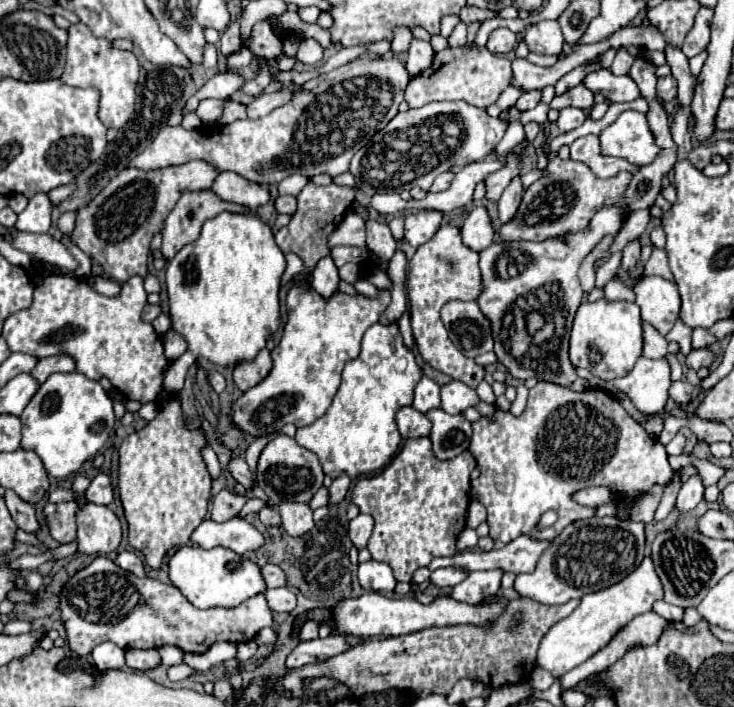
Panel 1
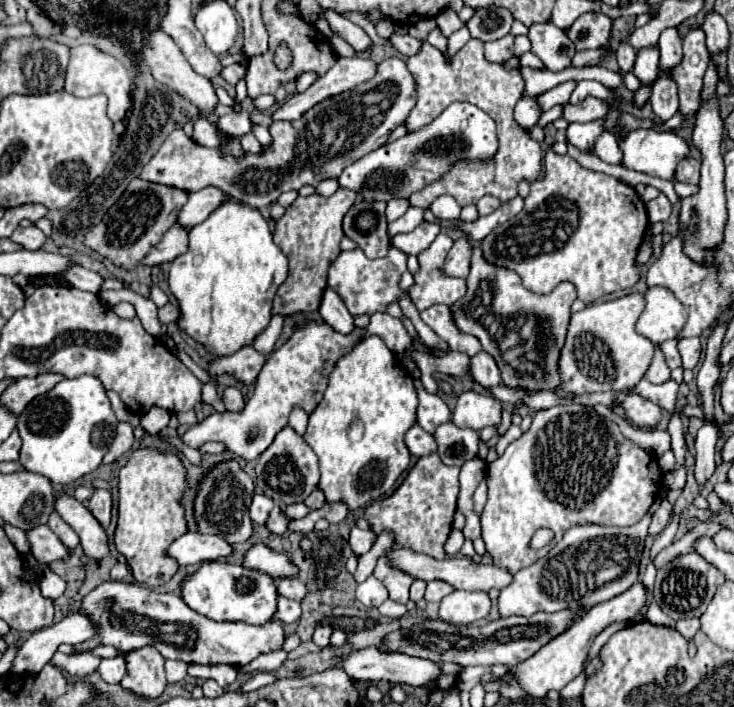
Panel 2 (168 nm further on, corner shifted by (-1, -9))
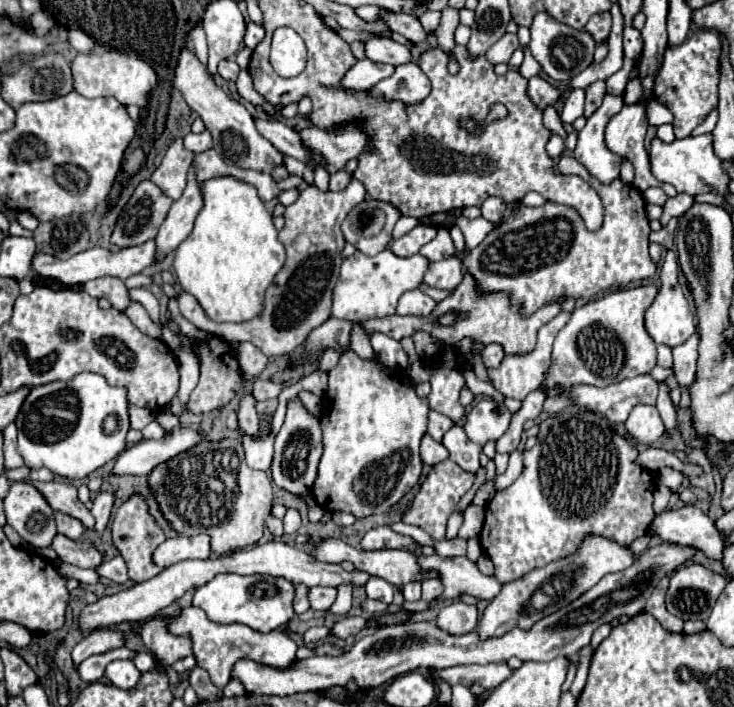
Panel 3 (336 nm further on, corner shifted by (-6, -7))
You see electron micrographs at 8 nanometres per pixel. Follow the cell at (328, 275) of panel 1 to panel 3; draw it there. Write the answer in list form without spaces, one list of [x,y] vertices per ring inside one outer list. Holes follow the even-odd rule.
[[[353,322],[353,328],[351,328],[351,350],[357,352],[361,358],[373,358],[375,356],[371,342],[369,342],[369,336],[365,334],[365,330],[359,322]]]

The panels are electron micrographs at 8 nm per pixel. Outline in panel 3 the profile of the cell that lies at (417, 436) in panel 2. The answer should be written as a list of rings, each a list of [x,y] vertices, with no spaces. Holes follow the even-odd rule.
[[[429,434],[423,436],[423,440],[421,440],[421,460],[423,460],[425,464],[429,464],[429,466],[439,464],[439,462],[443,462],[447,456],[449,456],[449,454],[447,454],[447,448],[445,448],[441,442],[435,442]]]

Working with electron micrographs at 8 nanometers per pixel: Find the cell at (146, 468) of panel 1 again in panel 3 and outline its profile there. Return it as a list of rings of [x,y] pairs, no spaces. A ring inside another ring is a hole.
[[[133,494],[129,496],[119,508],[117,514],[113,518],[113,544],[117,546],[117,550],[121,552],[121,556],[127,562],[129,568],[129,578],[135,582],[145,582],[155,578],[157,574],[163,572],[161,566],[157,566],[153,562],[153,550],[167,538],[163,528],[157,524],[157,520],[153,520],[153,516],[149,514],[149,506],[145,502],[145,498],[141,494]]]

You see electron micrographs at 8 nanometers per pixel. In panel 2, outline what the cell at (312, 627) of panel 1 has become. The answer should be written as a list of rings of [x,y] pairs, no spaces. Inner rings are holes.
[[[318,626],[312,640],[314,640],[316,646],[324,648],[324,646],[328,646],[328,642],[330,642],[330,634],[332,634],[332,626]]]

